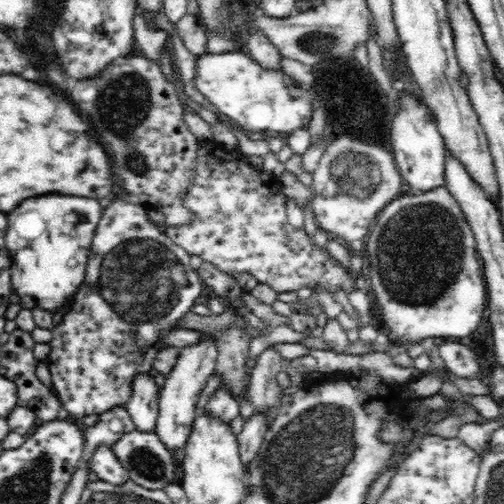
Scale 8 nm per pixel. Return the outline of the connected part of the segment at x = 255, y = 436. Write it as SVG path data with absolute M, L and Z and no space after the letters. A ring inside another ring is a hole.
M254 412L245 420L242 431L237 434L240 458L244 460L245 470L259 452L264 433L269 427L266 420L268 417L264 413Z

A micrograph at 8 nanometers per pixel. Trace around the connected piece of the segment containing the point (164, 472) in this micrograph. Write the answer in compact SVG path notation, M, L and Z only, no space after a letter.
M134 429L123 434L118 442L111 446L112 451L118 457L118 461L129 473L129 478L140 486L150 490L163 489L167 484L178 483L180 463L166 443L160 440L155 431L140 431Z

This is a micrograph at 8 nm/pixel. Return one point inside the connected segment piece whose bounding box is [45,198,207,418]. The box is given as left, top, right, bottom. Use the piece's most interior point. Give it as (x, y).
(138, 284)

